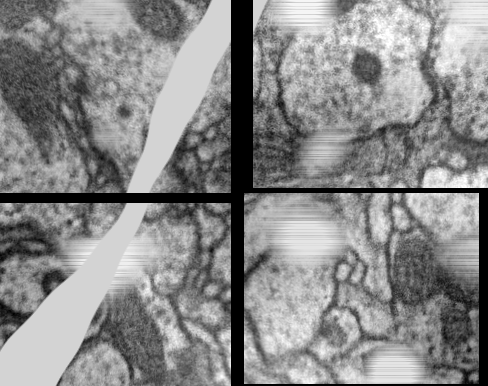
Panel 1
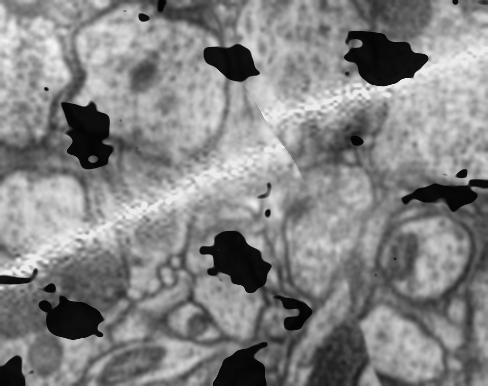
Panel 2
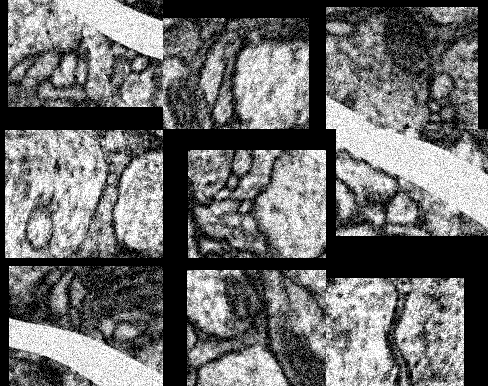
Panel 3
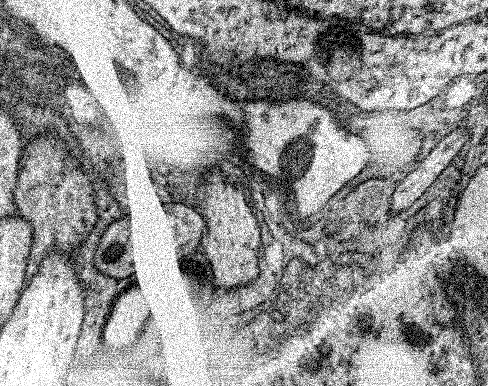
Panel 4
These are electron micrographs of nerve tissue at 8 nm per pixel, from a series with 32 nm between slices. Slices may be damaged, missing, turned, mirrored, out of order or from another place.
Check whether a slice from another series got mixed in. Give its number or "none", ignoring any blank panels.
4

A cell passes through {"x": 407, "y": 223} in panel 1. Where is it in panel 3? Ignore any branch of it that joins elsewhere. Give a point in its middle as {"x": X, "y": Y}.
{"x": 223, "y": 111}

